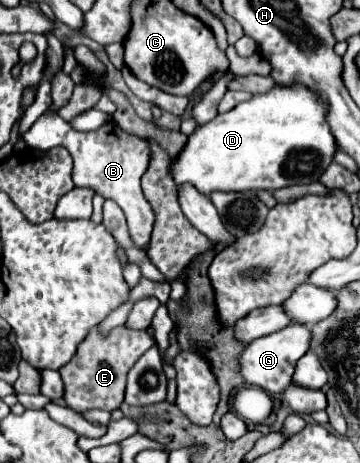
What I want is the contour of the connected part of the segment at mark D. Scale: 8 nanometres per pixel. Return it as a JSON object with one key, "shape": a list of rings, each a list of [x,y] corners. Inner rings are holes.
{"shape":[[[301,84],[295,86],[275,86],[267,94],[257,94],[247,102],[237,104],[225,114],[217,114],[211,122],[197,126],[197,130],[187,138],[185,148],[171,160],[171,174],[177,186],[191,184],[201,194],[211,192],[245,192],[245,190],[279,190],[295,184],[317,182],[319,176],[331,164],[335,154],[335,140],[325,122],[327,106],[323,98],[313,94]]]}

